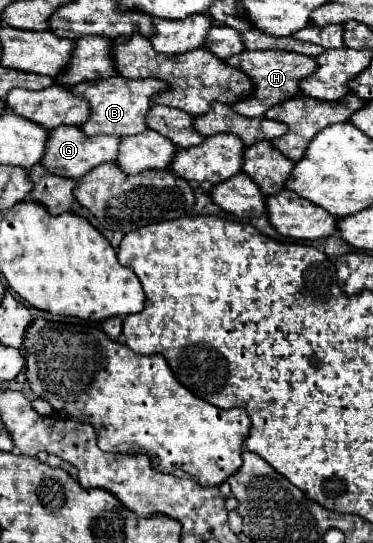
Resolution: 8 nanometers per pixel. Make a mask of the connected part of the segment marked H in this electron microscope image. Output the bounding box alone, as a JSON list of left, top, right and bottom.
[225,51,317,117]

